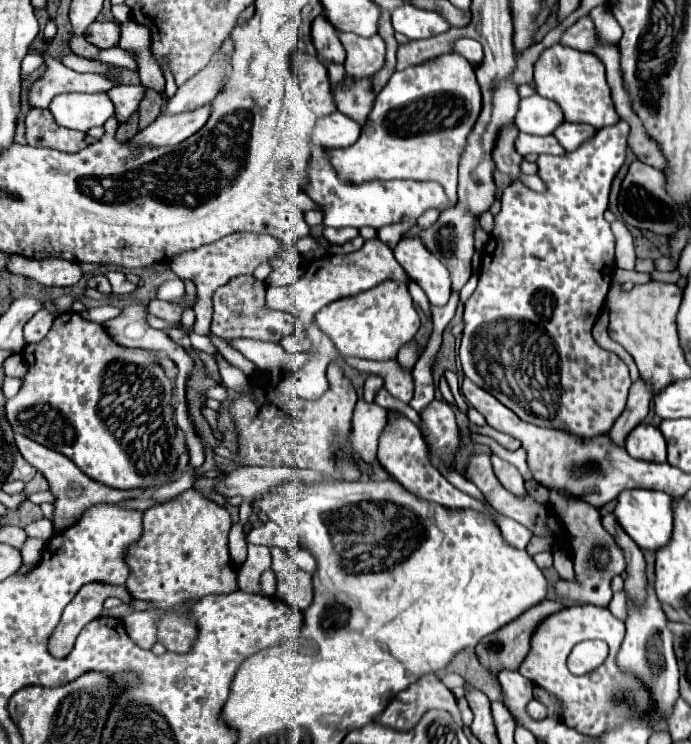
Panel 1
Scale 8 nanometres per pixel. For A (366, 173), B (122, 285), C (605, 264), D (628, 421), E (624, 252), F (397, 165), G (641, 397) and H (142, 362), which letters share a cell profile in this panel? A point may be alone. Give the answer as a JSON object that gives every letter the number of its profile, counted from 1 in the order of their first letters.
{"A":1,"B":2,"C":3,"D":4,"E":5,"F":1,"G":4,"H":6}

